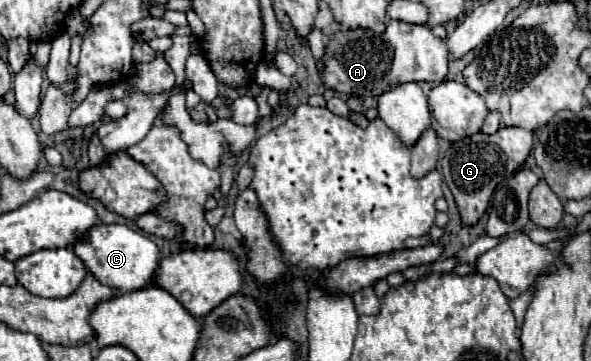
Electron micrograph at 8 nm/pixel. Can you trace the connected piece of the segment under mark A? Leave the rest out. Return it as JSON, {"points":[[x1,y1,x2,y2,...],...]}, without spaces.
{"points":[[389,21,387,29,379,35,369,29,341,29,337,31,323,55,323,83,327,89,343,95,379,97,381,93,395,89,403,83,433,83,443,81,447,75,447,47,443,39,437,39,425,25,409,25,401,21]]}

